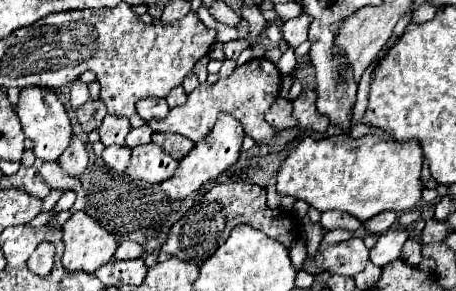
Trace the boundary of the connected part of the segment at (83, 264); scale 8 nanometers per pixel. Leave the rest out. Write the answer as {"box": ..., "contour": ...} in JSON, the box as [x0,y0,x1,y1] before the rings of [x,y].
{"box":[63,211,117,273],"contour":[[[85,211],[73,213],[63,225],[63,243],[63,267],[85,273],[95,273],[99,267],[109,263],[117,249],[115,235],[105,231]]]}

